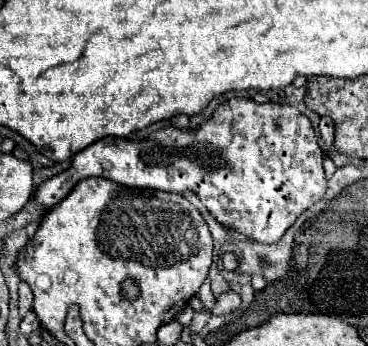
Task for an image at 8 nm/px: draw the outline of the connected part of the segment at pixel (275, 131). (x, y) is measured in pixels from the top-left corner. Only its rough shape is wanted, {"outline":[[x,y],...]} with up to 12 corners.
{"outline":[[222,101],[198,129],[104,137],[44,181],[196,191],[276,243],[322,199],[324,151],[292,105]]}

